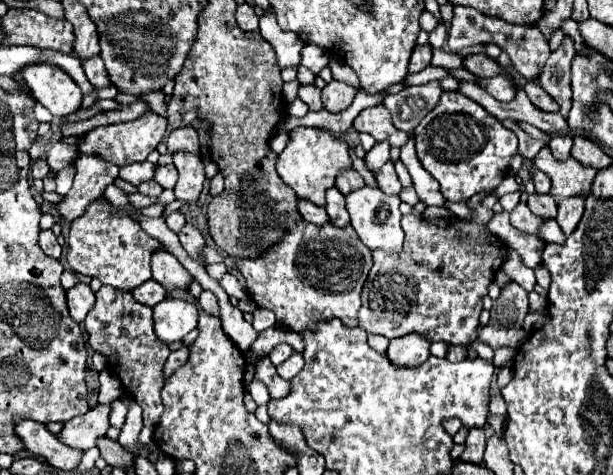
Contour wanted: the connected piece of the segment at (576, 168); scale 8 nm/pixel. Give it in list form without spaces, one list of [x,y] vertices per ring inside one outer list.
[[[543,146],[537,156],[533,158],[533,162],[537,164],[539,170],[543,170],[545,174],[549,174],[553,186],[551,186],[551,196],[561,202],[565,198],[573,198],[573,196],[581,196],[587,198],[589,196],[589,188],[593,184],[593,178],[597,174],[597,170],[581,166],[577,160],[569,158],[565,162],[555,160],[549,148]]]

